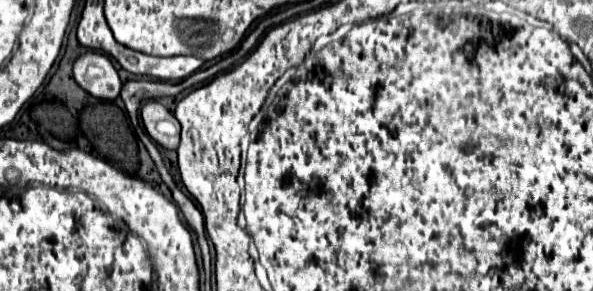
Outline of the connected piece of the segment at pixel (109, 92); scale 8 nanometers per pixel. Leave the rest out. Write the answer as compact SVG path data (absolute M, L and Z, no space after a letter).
M88 51L74 61L74 81L98 99L116 99L122 87L118 71L104 53Z

